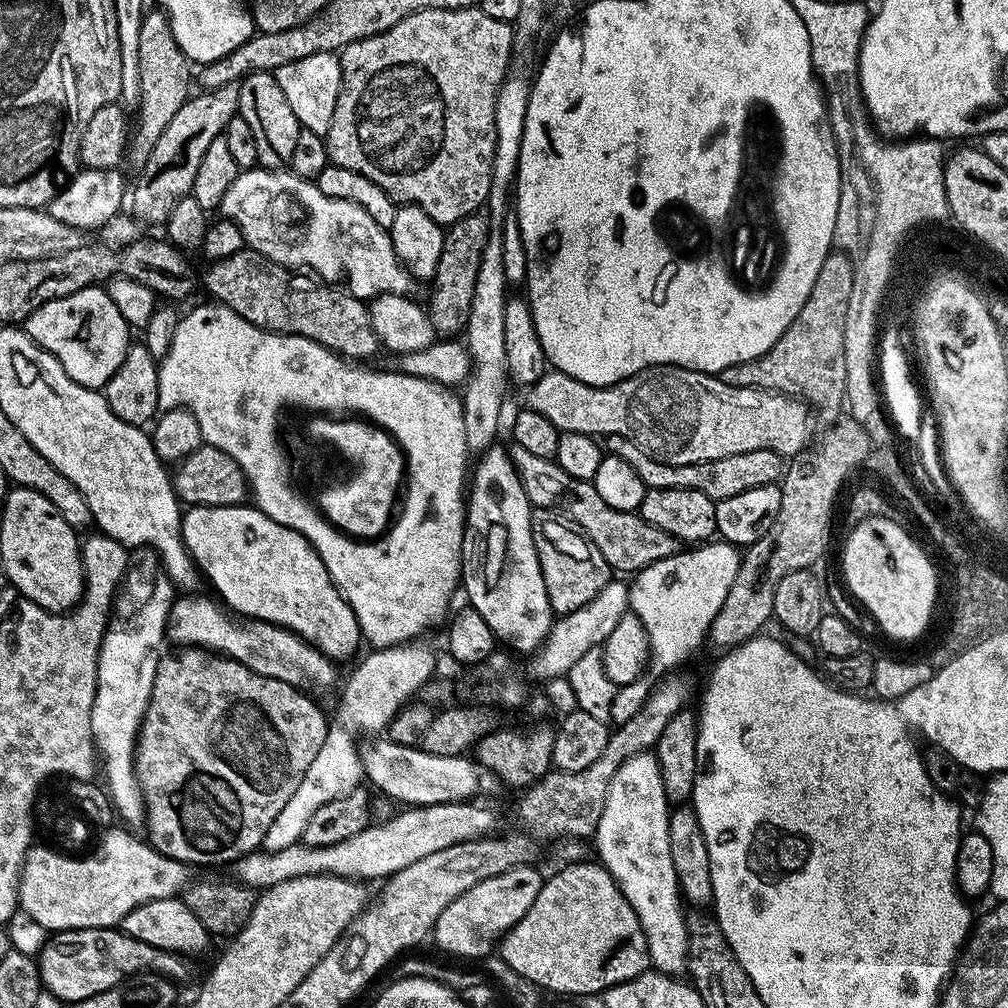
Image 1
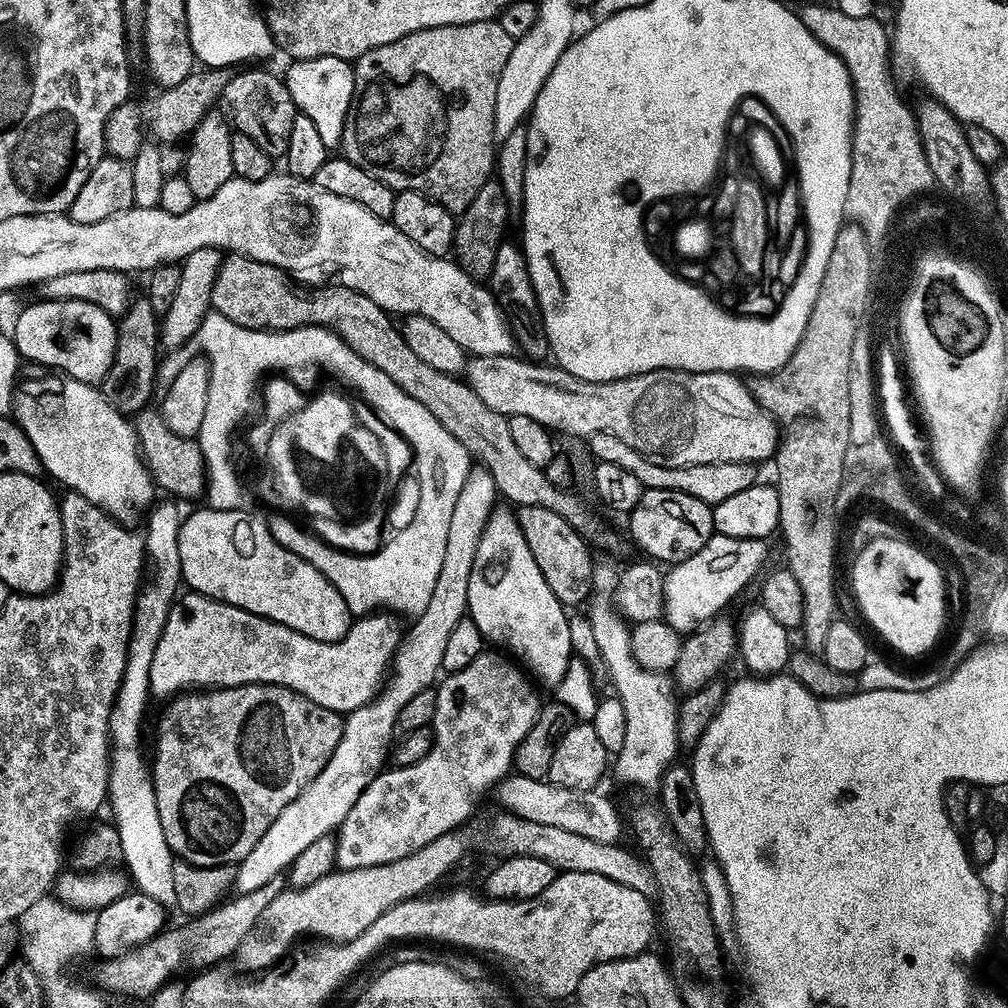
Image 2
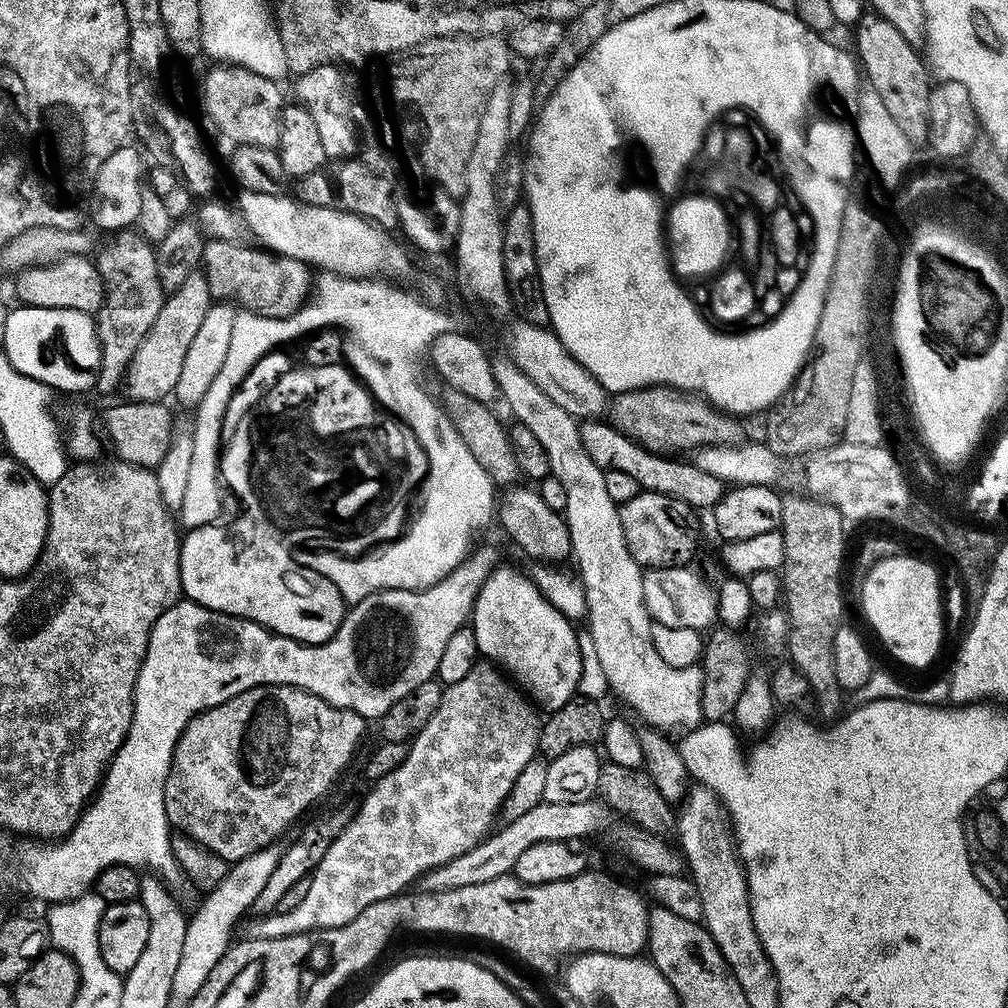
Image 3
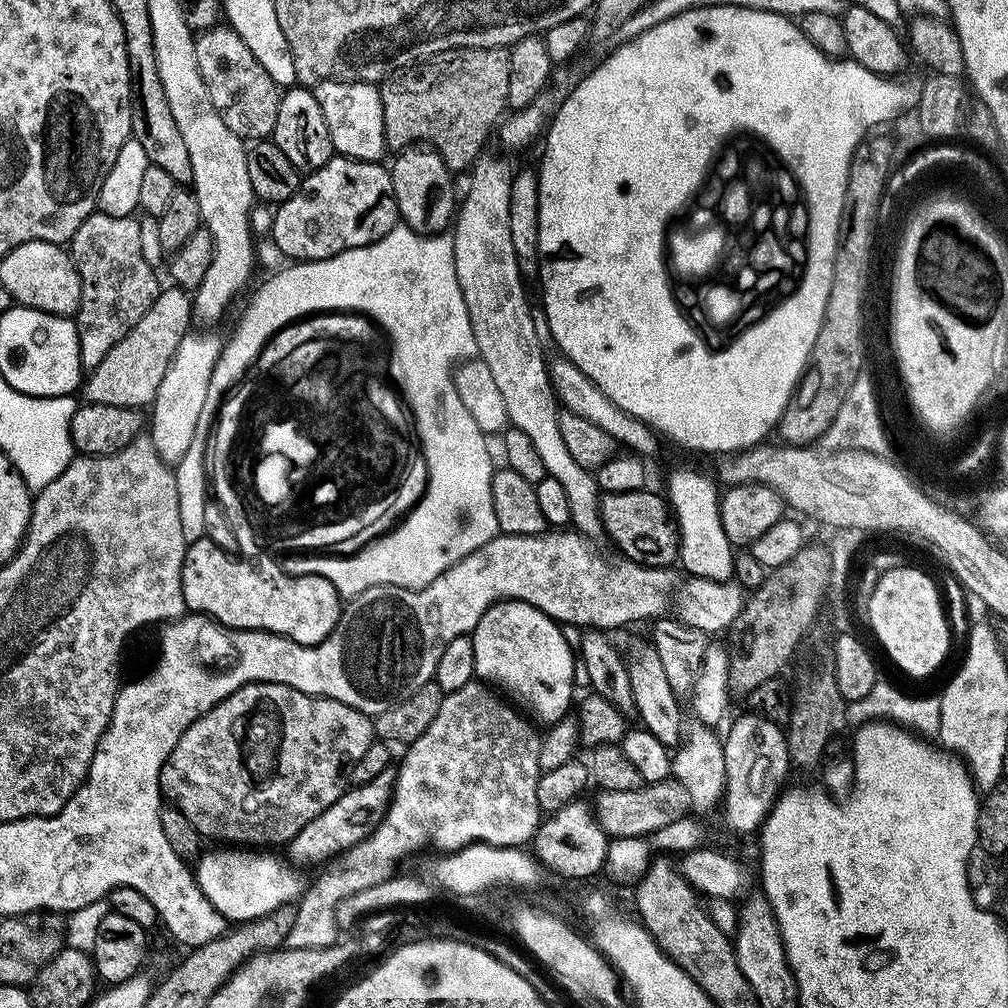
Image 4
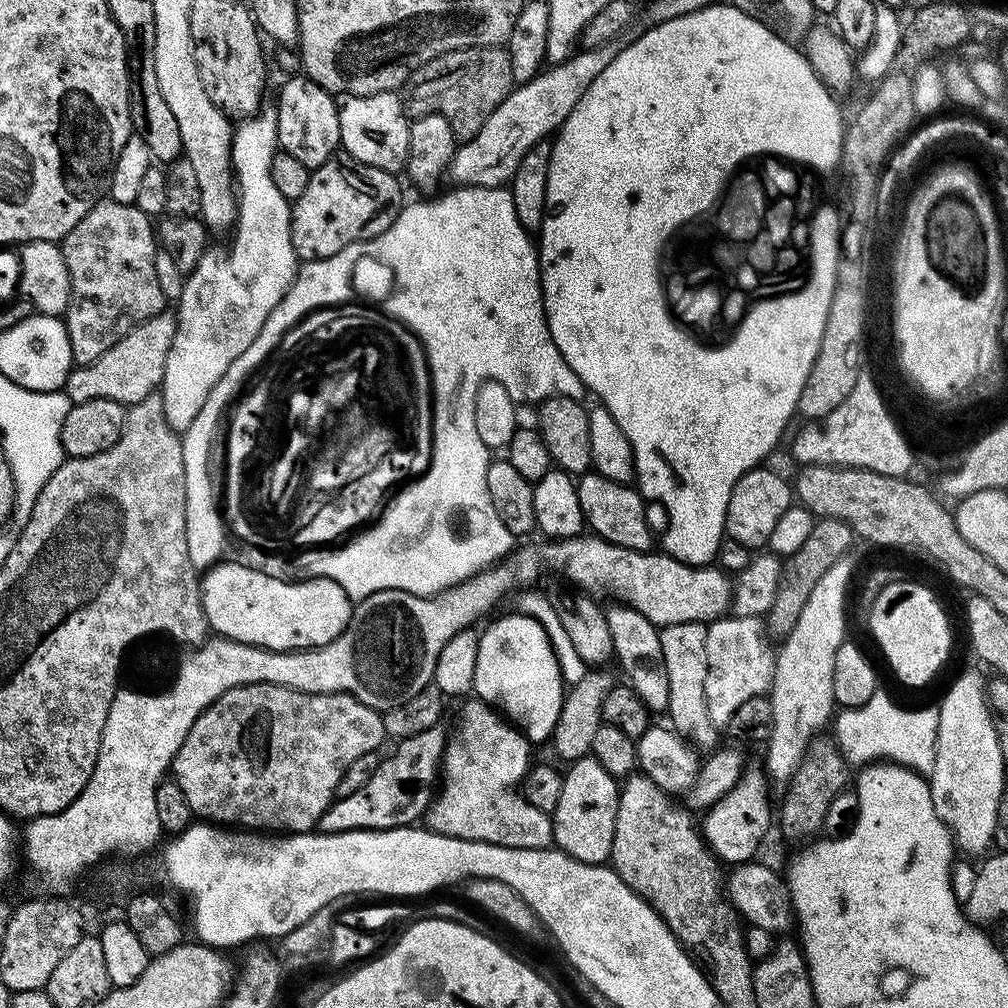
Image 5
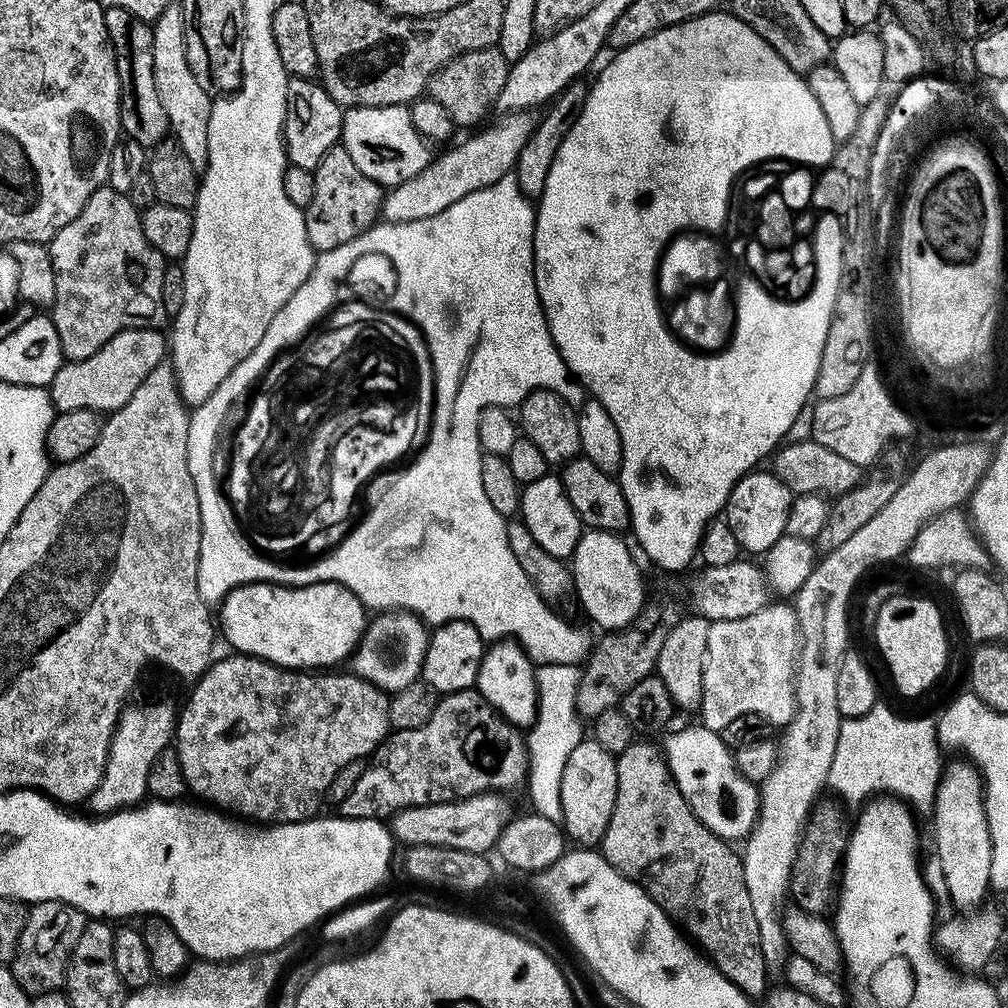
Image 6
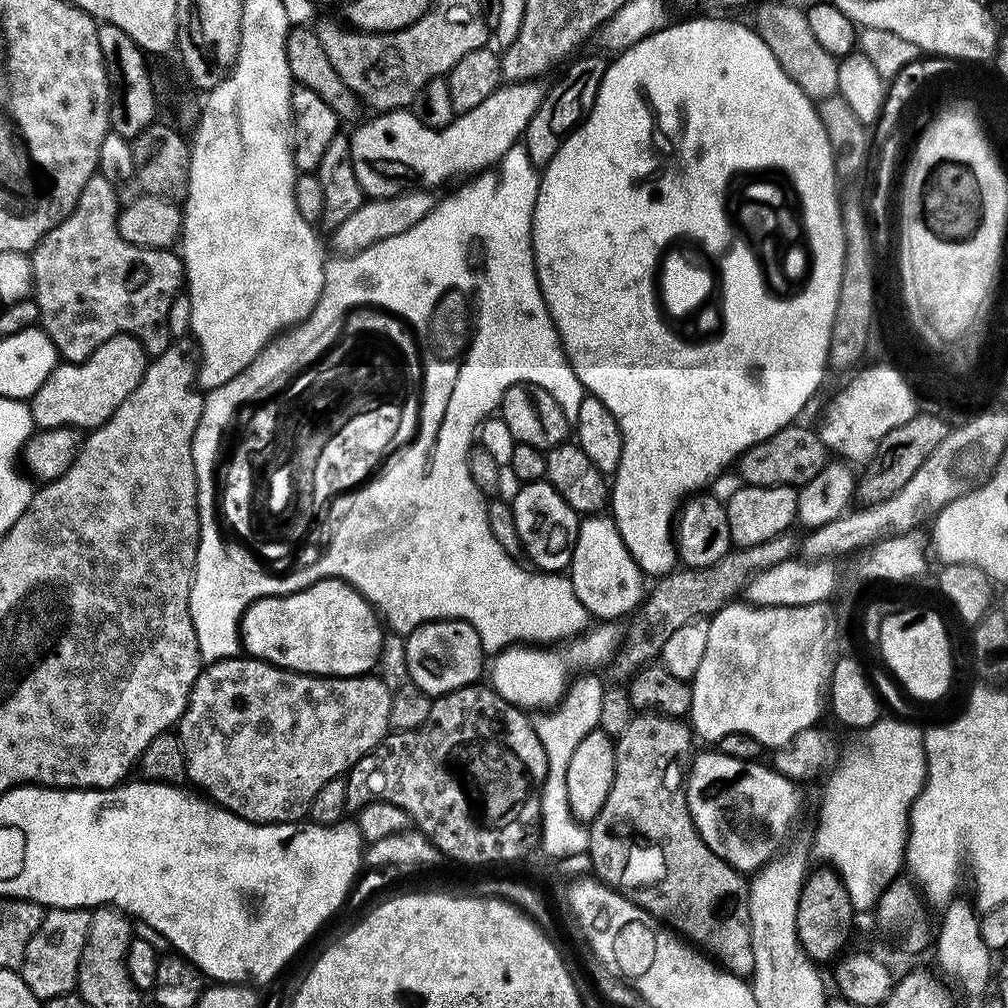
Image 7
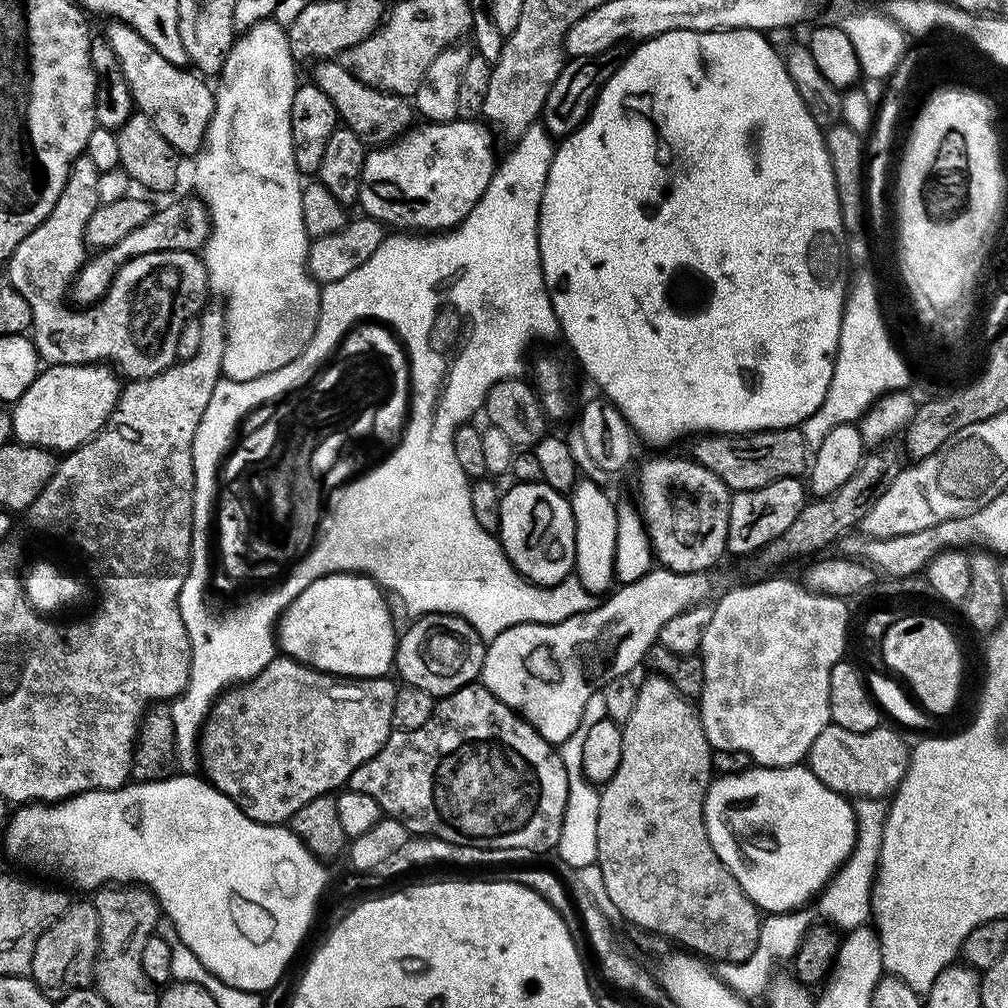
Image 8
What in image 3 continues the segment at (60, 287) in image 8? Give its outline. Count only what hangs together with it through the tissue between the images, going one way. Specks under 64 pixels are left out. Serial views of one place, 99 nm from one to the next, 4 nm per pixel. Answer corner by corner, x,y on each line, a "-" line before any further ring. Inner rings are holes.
132,234
121,235
124,236
121,240
110,239
112,241
102,245
100,253
94,256
96,272
100,276
100,284
104,289
104,301
98,311
94,313
96,337
100,340
100,367
96,373
95,387
101,388
104,392
112,392
115,388
117,391
121,387
124,372
128,368
128,356
124,354
120,356
120,347
128,343
128,345
135,346
138,342
142,342
146,330
150,330
150,326
154,324
156,312
162,310
166,295
156,278
153,245
139,235
128,235

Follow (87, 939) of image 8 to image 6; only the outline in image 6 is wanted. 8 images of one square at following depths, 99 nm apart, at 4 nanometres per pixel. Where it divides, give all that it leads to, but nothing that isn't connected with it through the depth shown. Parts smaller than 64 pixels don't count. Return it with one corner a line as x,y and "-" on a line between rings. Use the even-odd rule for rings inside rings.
57,900
38,902
27,909
22,934
10,961
14,978
25,992
40,996
43,992
63,989
68,959
72,957
74,946
78,946
78,938
82,938
85,927
83,912

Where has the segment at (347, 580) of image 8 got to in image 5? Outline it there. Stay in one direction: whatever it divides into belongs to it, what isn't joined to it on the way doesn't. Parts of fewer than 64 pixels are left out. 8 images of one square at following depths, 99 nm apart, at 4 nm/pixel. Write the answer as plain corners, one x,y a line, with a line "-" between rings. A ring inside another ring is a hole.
226,560
213,564
203,573
200,581
202,610
208,619
209,629
216,636
225,636
227,640
269,648
275,652
299,652
330,643
338,638
338,634
342,634
350,622
354,602
346,590
338,586
338,582
326,579
281,580
279,576
261,572
247,563
235,564
232,560

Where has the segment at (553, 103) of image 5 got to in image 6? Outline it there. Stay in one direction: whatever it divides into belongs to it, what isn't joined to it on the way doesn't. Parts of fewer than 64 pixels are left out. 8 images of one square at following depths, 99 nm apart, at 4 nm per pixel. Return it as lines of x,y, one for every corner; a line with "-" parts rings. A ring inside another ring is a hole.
528,110
505,111
489,128
481,127
476,130
481,132
474,133
469,140
461,144
453,143
449,152
441,156
439,153
426,166
426,170
422,170
422,174
414,174
414,178
406,178
406,182
387,189
384,193
383,219
389,224
401,224
434,218
434,214
442,214
446,206
454,206
458,198
466,198
466,194
474,190
489,188
498,182
498,178
509,175
516,167
518,154
522,154
522,146
526,146
536,128
537,117
532,115

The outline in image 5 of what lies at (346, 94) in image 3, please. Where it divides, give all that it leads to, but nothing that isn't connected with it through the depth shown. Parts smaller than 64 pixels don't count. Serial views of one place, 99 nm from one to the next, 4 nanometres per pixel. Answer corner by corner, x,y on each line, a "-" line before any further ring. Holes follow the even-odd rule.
379,92
369,96
344,96
339,101
338,122
340,143
347,155
366,166
378,166
378,170
399,173
408,162
409,117
406,104
396,92

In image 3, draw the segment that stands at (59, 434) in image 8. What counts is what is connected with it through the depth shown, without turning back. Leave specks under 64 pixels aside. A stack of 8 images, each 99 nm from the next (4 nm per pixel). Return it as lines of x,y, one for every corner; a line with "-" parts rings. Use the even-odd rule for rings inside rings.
200,274
188,276
180,288
165,295
164,305
162,310
156,312
154,324
146,330
142,342
138,342
128,356
128,368
122,381
122,392
128,400
164,402
167,396
169,399
175,393
186,350
190,350
190,342
194,340
194,334
198,334
198,326
202,326
202,318
213,302
212,291

